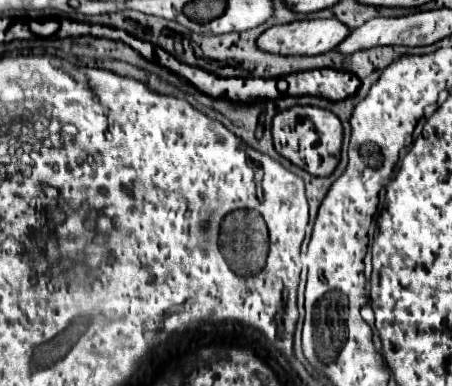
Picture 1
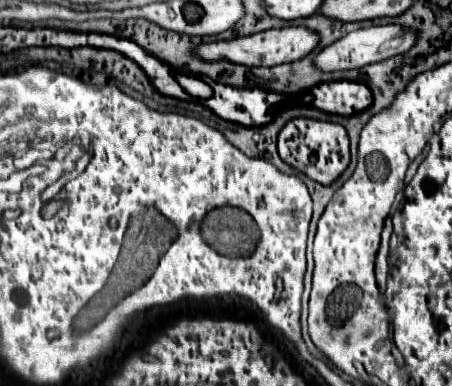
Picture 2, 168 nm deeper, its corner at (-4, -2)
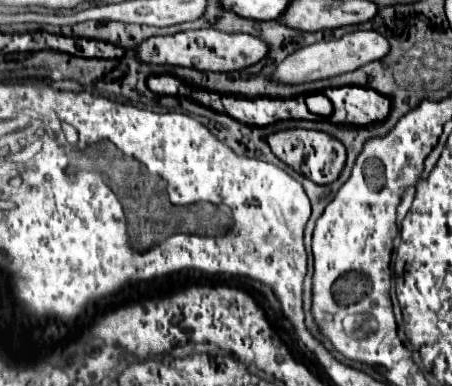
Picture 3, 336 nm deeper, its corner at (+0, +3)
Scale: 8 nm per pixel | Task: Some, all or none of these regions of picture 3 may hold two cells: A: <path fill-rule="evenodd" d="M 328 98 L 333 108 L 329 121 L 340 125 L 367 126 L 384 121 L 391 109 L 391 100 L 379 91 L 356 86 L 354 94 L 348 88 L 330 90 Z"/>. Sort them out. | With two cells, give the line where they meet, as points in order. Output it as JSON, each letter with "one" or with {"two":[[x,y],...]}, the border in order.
{"A":"one"}

